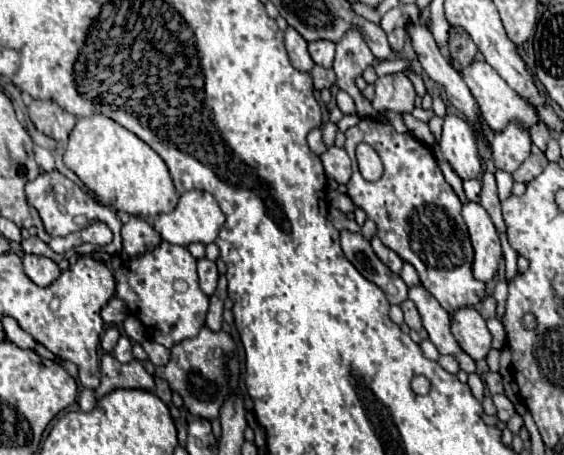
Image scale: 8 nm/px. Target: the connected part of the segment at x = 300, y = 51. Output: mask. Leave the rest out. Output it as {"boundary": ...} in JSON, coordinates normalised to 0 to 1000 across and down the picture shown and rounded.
{"boundary":[[[520,62],[505,66],[505,101],[509,101],[509,114],[512,114],[516,141],[534,158],[551,158],[559,136],[551,132],[548,114],[544,114],[541,84],[527,66],[520,66]]]}

